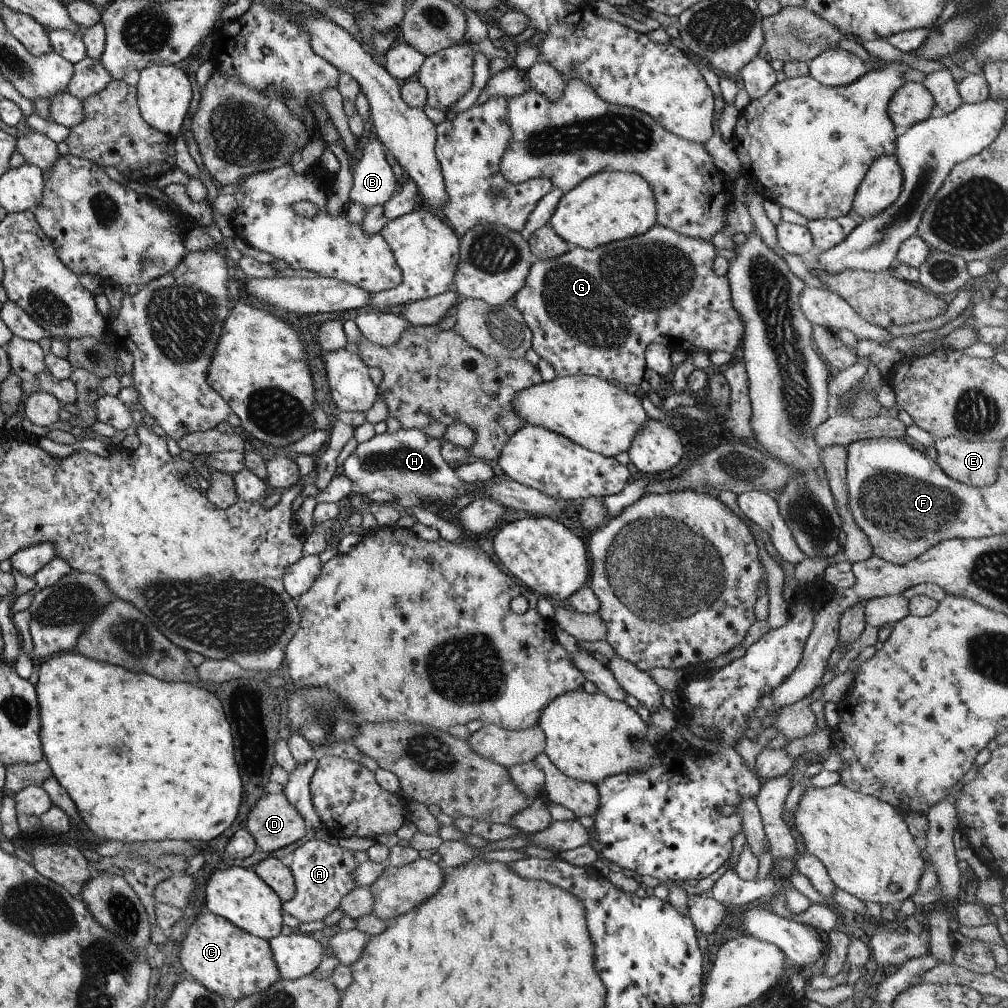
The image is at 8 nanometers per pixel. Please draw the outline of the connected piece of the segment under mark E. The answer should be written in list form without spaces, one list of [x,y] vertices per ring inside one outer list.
[[[948,436],[941,440],[934,441],[934,449],[936,450],[937,466],[943,474],[946,474],[951,480],[974,486],[975,488],[985,488],[991,486],[997,478],[997,467],[999,466],[999,454],[1003,448],[1005,440],[993,442],[985,441],[964,441],[954,436]]]

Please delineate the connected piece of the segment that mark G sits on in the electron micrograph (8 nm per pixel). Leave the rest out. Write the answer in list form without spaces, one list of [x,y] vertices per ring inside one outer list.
[[[653,225],[647,232],[621,241],[610,242],[608,245],[594,247],[593,250],[572,246],[565,254],[557,258],[550,258],[544,261],[533,261],[523,286],[515,294],[515,306],[523,321],[529,327],[532,334],[530,348],[543,358],[553,369],[555,376],[577,376],[587,375],[600,378],[601,380],[615,383],[624,388],[625,386],[637,386],[643,380],[645,365],[643,363],[643,352],[649,343],[664,343],[676,341],[675,348],[679,352],[717,352],[723,351],[727,354],[732,352],[741,343],[741,334],[745,324],[741,322],[739,314],[731,306],[731,293],[729,292],[729,282],[724,276],[717,276],[712,268],[713,250],[710,242],[701,238],[691,238],[677,234],[675,230],[665,228],[661,225]]]

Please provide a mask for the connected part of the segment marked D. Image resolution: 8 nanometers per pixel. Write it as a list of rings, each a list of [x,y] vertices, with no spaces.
[[[263,793],[247,814],[245,826],[256,848],[267,854],[297,842],[307,828],[301,815],[281,793]]]

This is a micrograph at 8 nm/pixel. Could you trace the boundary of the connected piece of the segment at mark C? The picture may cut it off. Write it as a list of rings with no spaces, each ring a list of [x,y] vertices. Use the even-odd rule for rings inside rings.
[[[207,911],[195,918],[186,934],[179,952],[179,966],[183,970],[178,970],[188,972],[193,980],[221,998],[239,1000],[257,994],[280,978],[268,941],[246,933],[225,918]]]

